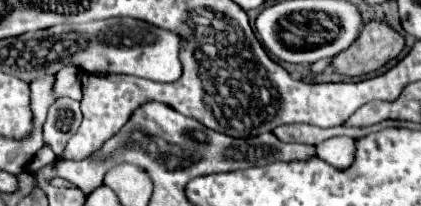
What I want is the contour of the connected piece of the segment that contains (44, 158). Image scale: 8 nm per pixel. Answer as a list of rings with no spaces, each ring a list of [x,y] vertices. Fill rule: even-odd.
[[[42,146],[40,150],[38,150],[38,154],[36,154],[36,158],[32,160],[32,164],[28,166],[28,172],[32,174],[32,172],[36,172],[38,168],[42,168],[42,166],[46,166],[46,164],[50,164],[54,160],[54,152],[50,150],[50,146]]]

